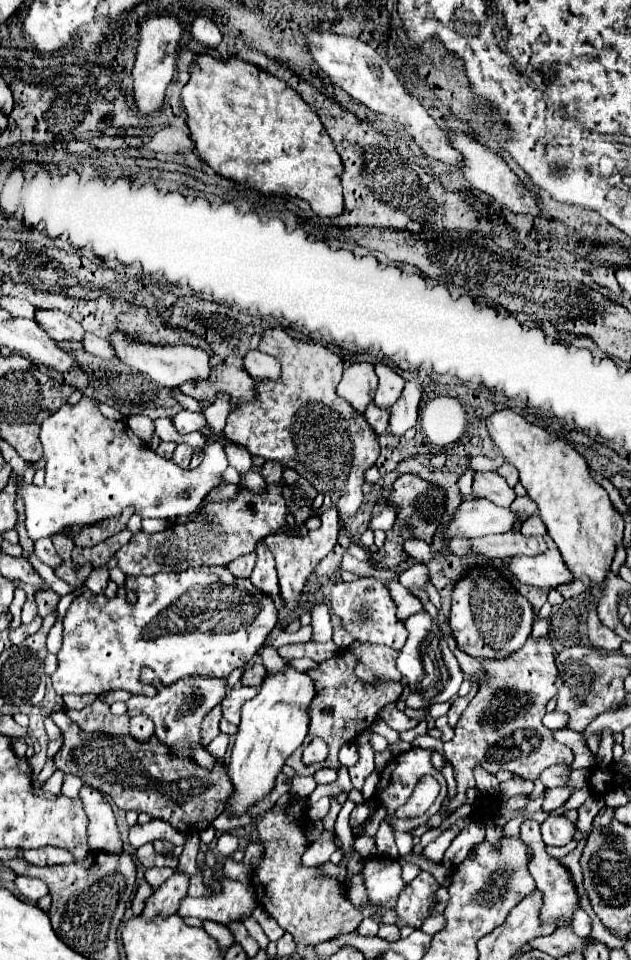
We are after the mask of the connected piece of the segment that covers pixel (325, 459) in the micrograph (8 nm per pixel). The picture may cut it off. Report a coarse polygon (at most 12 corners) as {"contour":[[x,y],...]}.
{"contour":[[265,333],[281,363],[225,437],[331,493],[343,529],[379,457],[335,393],[343,359]]}

